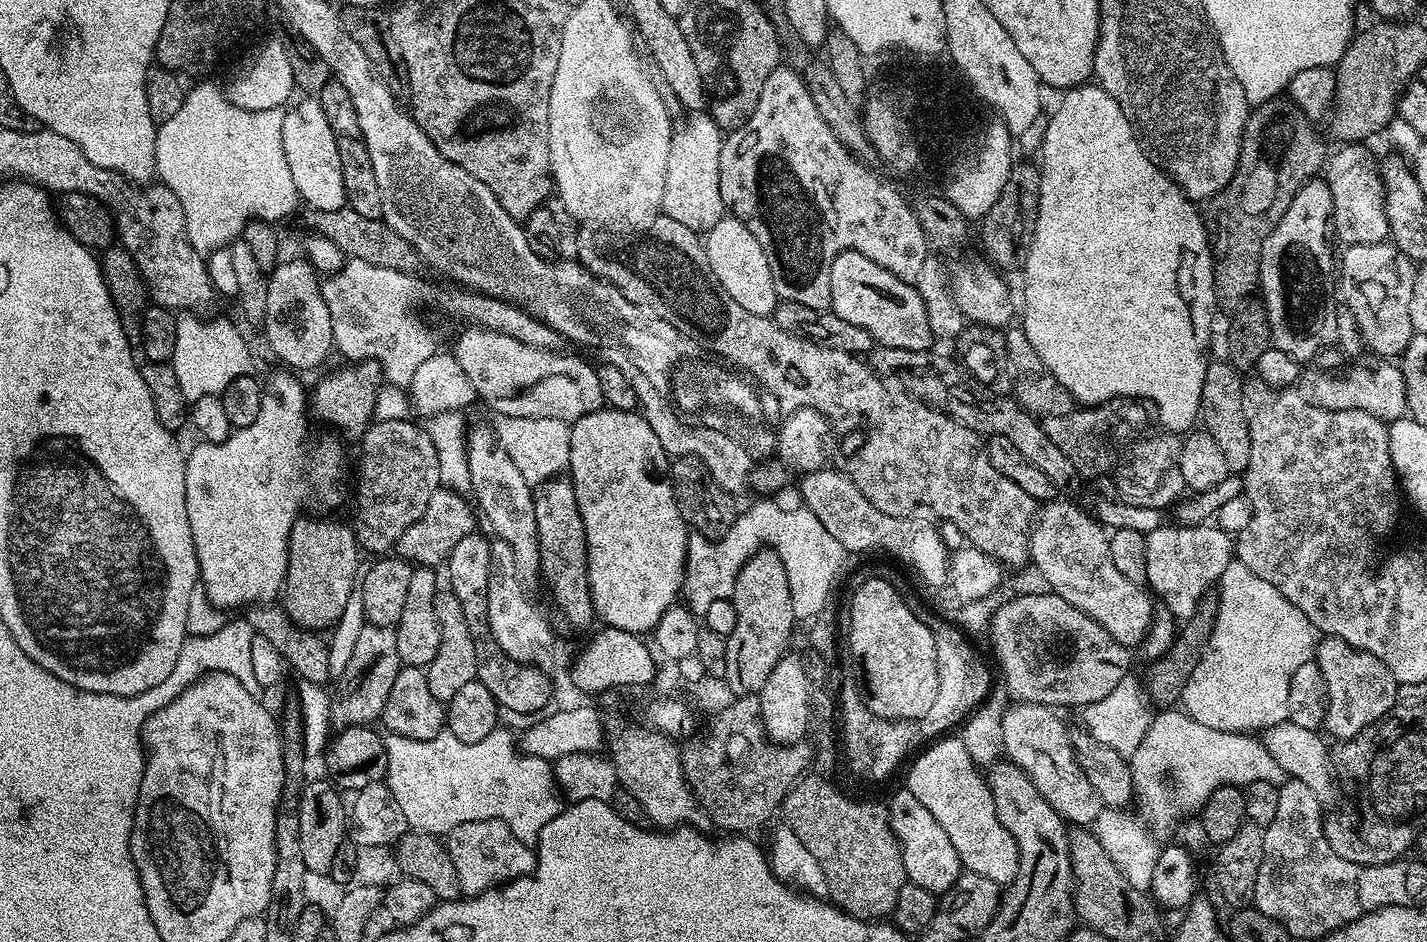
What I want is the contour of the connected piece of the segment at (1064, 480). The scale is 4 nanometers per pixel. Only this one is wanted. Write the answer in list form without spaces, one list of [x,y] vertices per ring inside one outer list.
[[[876,346],[867,353],[866,360],[877,376],[889,381],[900,380],[899,387],[903,391],[962,422],[962,426],[980,433],[981,437],[1006,437],[1026,457],[1030,466],[1038,466],[1038,470],[1042,470],[1042,474],[1054,482],[1057,490],[1064,490],[1072,479],[1077,479],[1076,467],[1070,458],[1066,458],[1066,454],[1062,454],[1062,450],[1058,450],[1058,446],[1054,446],[1054,442],[1050,442],[1043,423],[1037,417],[1029,414],[1011,395],[999,396],[977,384],[964,371],[959,359],[949,356],[939,356],[936,350],[919,352]]]

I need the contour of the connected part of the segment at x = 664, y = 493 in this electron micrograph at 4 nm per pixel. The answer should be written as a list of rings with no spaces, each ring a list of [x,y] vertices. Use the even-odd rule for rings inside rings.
[[[603,406],[594,413],[588,413],[570,424],[570,458],[568,459],[567,471],[574,486],[574,498],[578,506],[578,514],[582,518],[582,526],[586,530],[586,546],[588,547],[588,585],[592,595],[592,610],[597,617],[604,619],[603,623],[609,628],[635,632],[637,634],[651,633],[658,626],[662,614],[677,603],[684,586],[684,568],[688,564],[688,538],[690,529],[684,523],[682,514],[676,505],[674,490],[667,479],[660,480],[656,473],[656,464],[667,465],[670,456],[658,442],[658,434],[654,434],[652,420],[639,411],[626,409],[614,409]]]

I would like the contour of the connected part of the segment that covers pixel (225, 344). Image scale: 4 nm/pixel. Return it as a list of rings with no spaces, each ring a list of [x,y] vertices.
[[[180,314],[176,318],[178,338],[174,342],[174,354],[170,361],[174,374],[178,374],[178,386],[188,402],[193,402],[203,395],[216,395],[226,390],[230,382],[239,376],[247,376],[252,369],[252,352],[244,341],[244,336],[228,320],[199,320],[196,314]]]

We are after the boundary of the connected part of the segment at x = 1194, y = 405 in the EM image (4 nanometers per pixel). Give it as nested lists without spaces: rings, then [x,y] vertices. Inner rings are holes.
[[[1089,82],[1079,88],[1069,88],[1063,93],[1060,105],[1047,117],[1048,125],[1044,140],[1038,149],[1040,169],[1040,197],[1038,198],[1038,222],[1034,226],[1034,238],[1026,254],[1022,269],[1024,275],[1024,321],[1022,327],[1030,346],[1038,350],[1038,358],[1046,362],[1048,369],[1070,390],[1073,401],[1080,406],[1104,404],[1116,396],[1130,396],[1147,402],[1154,409],[1160,424],[1166,430],[1177,434],[1193,431],[1200,420],[1202,382],[1210,363],[1208,339],[1212,336],[1212,311],[1216,308],[1218,294],[1214,290],[1212,269],[1212,246],[1208,243],[1205,217],[1195,203],[1184,195],[1169,176],[1156,165],[1155,160],[1140,148],[1140,141],[1132,130],[1132,124],[1122,114],[1122,106],[1110,98],[1105,88]]]

